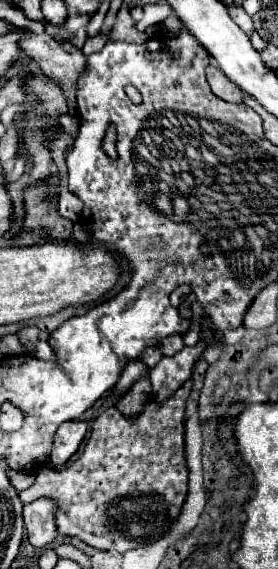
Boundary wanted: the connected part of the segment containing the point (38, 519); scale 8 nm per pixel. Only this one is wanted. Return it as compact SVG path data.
M40 497L24 505L24 525L28 541L42 549L56 539L56 511L58 503L50 497Z

